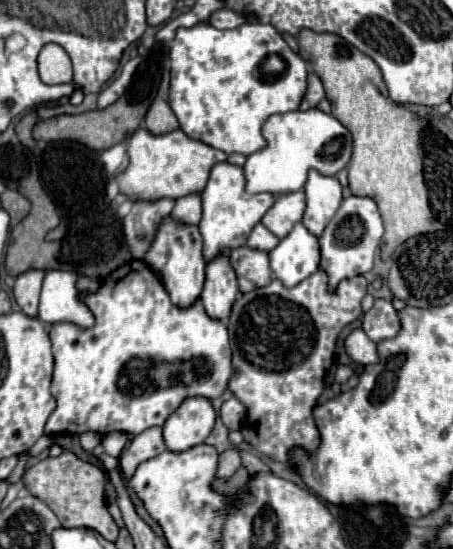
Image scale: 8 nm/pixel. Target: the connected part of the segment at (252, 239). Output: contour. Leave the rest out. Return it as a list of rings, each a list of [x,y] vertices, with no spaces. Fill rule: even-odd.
[[[258,223],[254,229],[252,229],[252,233],[250,233],[250,237],[248,237],[248,243],[246,245],[250,245],[252,249],[262,249],[262,251],[272,251],[276,245],[278,245],[278,237],[276,235],[272,235],[262,223]]]

